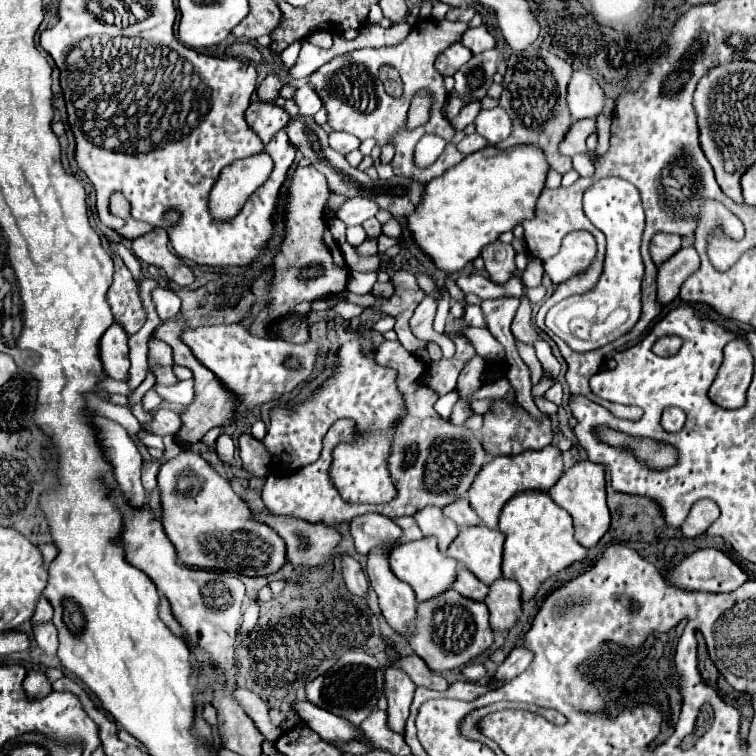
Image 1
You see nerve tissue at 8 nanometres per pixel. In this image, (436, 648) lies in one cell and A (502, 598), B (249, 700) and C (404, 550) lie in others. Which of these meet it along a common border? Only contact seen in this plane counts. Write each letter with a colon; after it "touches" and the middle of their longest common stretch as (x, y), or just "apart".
A: touches (488, 617)
B: apart
C: touches (435, 596)

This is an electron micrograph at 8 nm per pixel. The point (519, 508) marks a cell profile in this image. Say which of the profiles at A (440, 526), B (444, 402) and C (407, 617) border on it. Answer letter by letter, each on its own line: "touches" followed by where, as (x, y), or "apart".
A: apart
B: apart
C: apart

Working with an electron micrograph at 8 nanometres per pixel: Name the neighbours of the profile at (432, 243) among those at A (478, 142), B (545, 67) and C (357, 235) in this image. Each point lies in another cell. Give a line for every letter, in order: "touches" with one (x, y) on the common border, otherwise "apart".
A: touches (476, 151)
B: touches (530, 144)
C: apart

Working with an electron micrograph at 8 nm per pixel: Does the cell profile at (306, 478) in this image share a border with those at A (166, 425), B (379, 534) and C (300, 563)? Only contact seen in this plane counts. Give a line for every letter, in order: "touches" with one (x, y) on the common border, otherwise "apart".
A: apart
B: touches (356, 516)
C: touches (300, 518)

